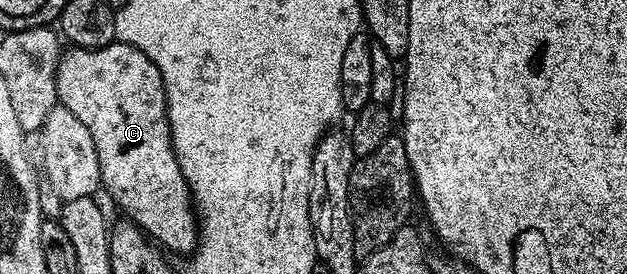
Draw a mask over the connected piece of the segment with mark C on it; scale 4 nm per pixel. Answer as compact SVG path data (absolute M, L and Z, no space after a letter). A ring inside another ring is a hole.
M117 40L109 42L108 45L101 46L95 50L75 45L71 45L66 49L61 51L58 60L58 71L55 76L58 102L64 108L68 108L68 112L72 112L72 116L76 116L76 120L80 120L80 124L84 124L84 128L92 136L92 144L96 144L96 156L100 160L100 176L102 177L101 189L103 191L107 190L110 193L111 200L126 213L123 215L129 221L135 222L151 239L156 240L159 247L165 248L167 251L175 250L178 254L189 255L198 244L198 228L200 223L196 217L186 177L184 176L184 172L180 172L180 164L176 160L174 149L172 148L168 112L166 111L166 93L164 92L164 80L160 76L160 68L156 68L156 64L152 64L152 60L148 60L148 56L144 56L144 52L140 52L136 48L132 48L128 44Z

